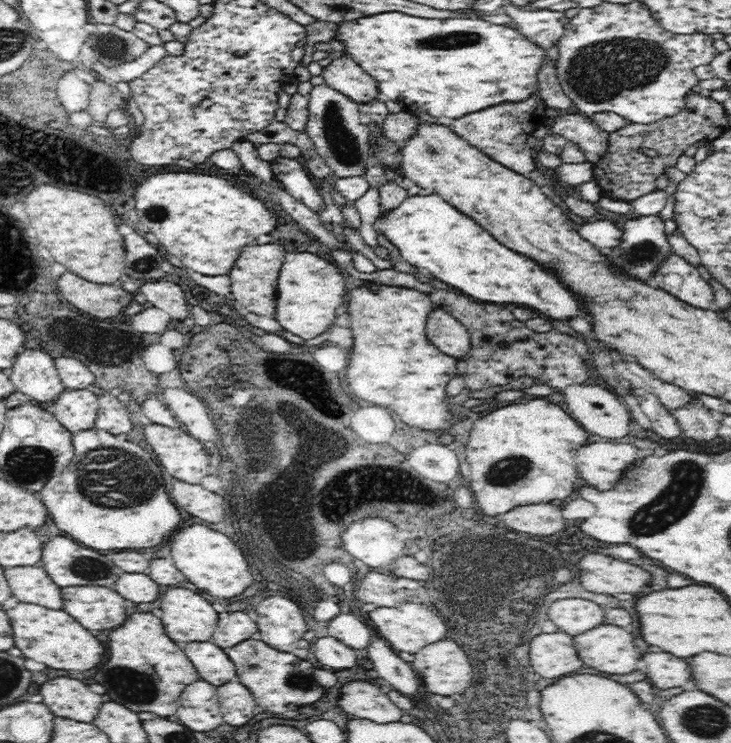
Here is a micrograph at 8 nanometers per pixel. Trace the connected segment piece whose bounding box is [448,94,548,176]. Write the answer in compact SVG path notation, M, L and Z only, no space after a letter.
M534 94L520 104L498 104L494 108L474 112L474 114L462 116L460 120L448 120L448 122L450 122L450 128L468 144L476 146L480 152L488 154L492 160L500 162L502 166L526 176L528 172L536 170L536 152L534 148L526 144L526 140L528 136L534 134L536 128L544 126L546 120L548 120L548 108L540 100L540 96Z

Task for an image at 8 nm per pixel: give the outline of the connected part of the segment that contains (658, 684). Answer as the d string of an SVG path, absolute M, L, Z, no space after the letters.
M648 652L642 656L646 662L644 674L656 690L678 688L690 680L690 668L686 660L670 656L668 652Z

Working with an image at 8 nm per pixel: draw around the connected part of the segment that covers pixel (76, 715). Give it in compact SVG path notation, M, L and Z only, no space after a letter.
M64 676L44 682L40 694L42 702L54 712L54 716L78 722L92 722L102 704L100 696L94 694L84 682Z

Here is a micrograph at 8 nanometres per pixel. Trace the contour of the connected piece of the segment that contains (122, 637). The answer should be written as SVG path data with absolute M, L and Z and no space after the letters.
M148 612L132 614L120 628L110 632L108 664L100 664L94 674L94 682L106 686L112 702L124 704L136 714L152 712L158 718L174 716L178 712L178 698L196 680L200 680L196 666L166 636L160 618Z

